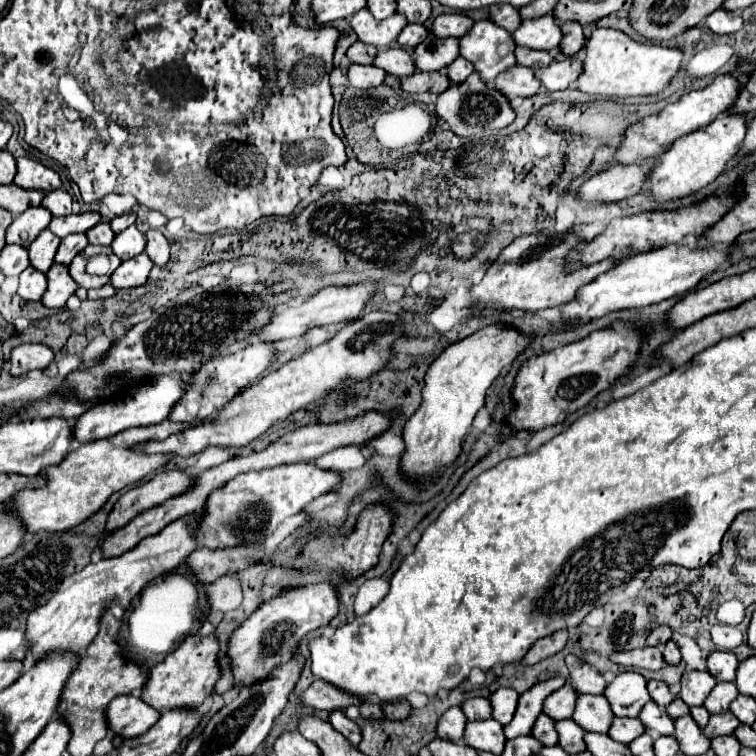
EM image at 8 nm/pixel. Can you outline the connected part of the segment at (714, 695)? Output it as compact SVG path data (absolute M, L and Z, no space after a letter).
M718 682L712 692L708 694L708 698L704 700L704 708L710 712L710 714L720 714L720 712L726 712L730 708L730 702L732 698L736 698L740 692L736 688L734 682Z

